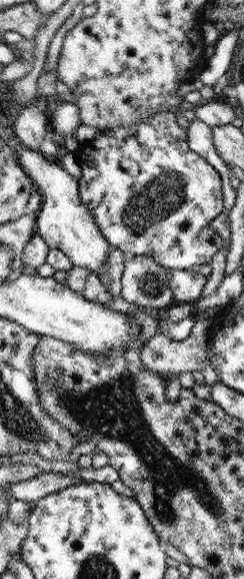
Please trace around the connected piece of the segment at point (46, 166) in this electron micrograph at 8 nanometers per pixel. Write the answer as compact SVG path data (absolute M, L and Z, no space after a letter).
M23 149L18 163L30 178L34 190L41 196L35 219L36 234L47 243L48 248L57 248L63 252L73 267L81 266L91 273L99 273L99 268L107 261L110 246L99 232L91 213L77 196L78 181L55 165L52 158L41 155L40 151Z

